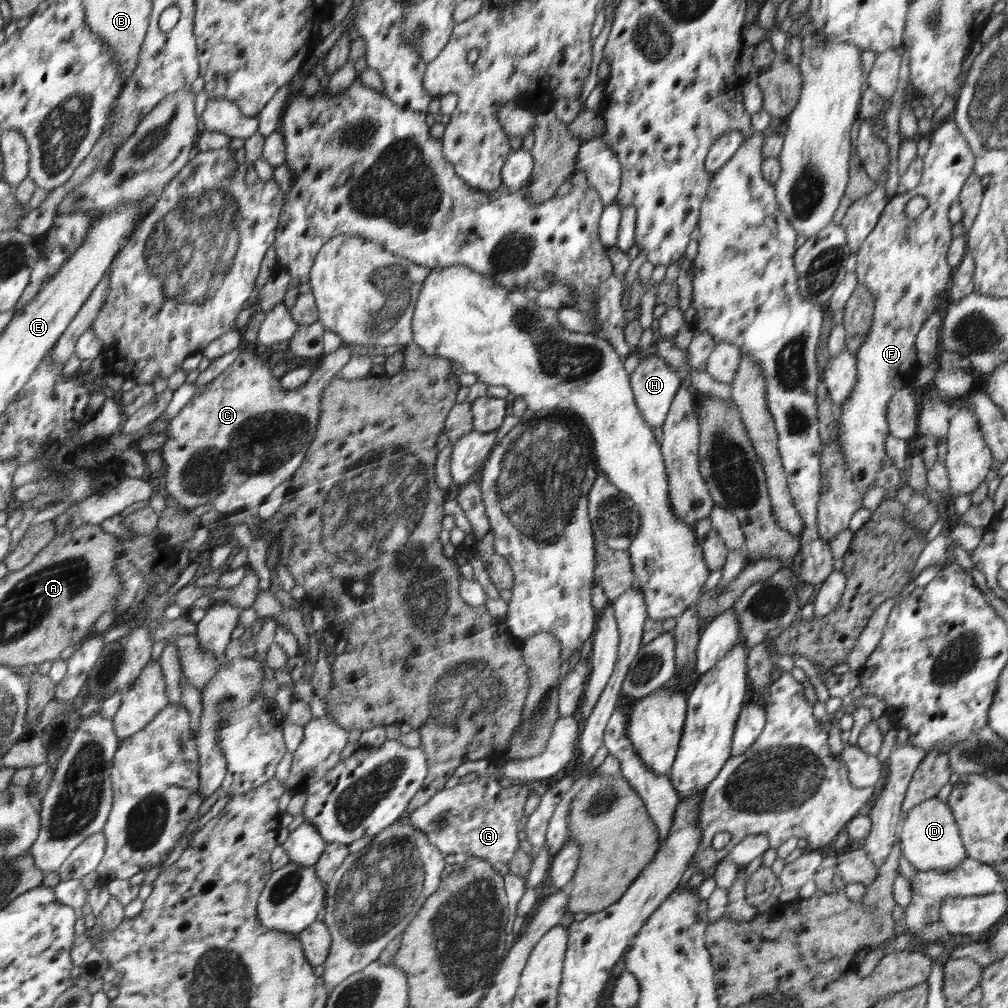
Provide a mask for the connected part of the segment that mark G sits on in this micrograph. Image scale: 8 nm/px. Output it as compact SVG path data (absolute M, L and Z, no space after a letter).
M478 776L472 782L458 783L452 788L442 788L428 802L409 814L410 824L420 828L430 843L441 852L454 855L471 854L492 861L494 869L505 875L517 854L518 820L525 816L525 804L530 795L526 785L501 786L490 777Z

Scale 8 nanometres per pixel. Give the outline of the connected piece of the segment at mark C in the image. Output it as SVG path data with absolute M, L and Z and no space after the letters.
M342 343L333 353L324 356L323 361L317 369L312 371L310 378L297 389L286 389L281 382L278 382L276 378L272 378L270 374L270 368L266 366L266 362L262 362L254 352L242 350L241 353L236 357L236 360L226 369L222 374L219 374L213 381L208 382L204 386L197 389L197 394L194 395L188 404L180 410L180 413L170 421L167 428L166 441L162 447L161 454L166 462L166 492L167 497L171 499L174 505L182 509L193 510L200 504L206 504L206 502L212 502L212 510L221 512L234 512L234 510L240 510L244 508L244 502L246 502L246 508L252 509L252 506L260 506L264 502L264 498L272 492L278 486L282 484L286 478L291 478L292 474L295 474L300 468L300 464L304 461L304 456L314 440L314 434L318 430L318 420L320 420L320 399L322 389L336 376L342 367L352 358L350 354L350 345Z

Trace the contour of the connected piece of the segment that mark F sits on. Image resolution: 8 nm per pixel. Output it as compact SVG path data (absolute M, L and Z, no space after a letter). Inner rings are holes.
M951 117L936 124L932 130L930 147L923 157L923 175L920 184L914 190L910 190L901 196L895 193L890 199L890 208L882 212L882 220L878 219L878 228L874 232L870 231L870 240L866 244L861 244L856 252L857 281L864 285L875 298L873 319L869 333L855 354L857 357L858 380L856 390L852 392L852 398L848 403L842 404L837 412L838 418L838 443L842 445L842 457L846 457L846 469L852 473L852 483L858 492L865 494L870 491L872 483L877 479L878 472L881 472L882 460L884 460L884 440L886 440L886 406L889 406L890 399L902 387L907 387L910 382L917 379L920 374L921 366L917 362L917 352L915 343L918 331L922 325L942 306L938 298L942 295L948 280L950 280L950 266L948 266L949 247L954 240L954 224L950 222L950 206L952 202L961 204L960 194L968 182L968 178L973 174L976 166L976 155L972 151L966 137L962 135L958 124ZM914 196L924 196L928 200L928 208L916 216L908 218L905 208L908 201Z

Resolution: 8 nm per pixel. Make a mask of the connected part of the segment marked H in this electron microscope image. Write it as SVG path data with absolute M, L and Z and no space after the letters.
M648 352L629 376L638 409L646 422L654 427L663 427L672 401L681 388L681 376L661 356Z

